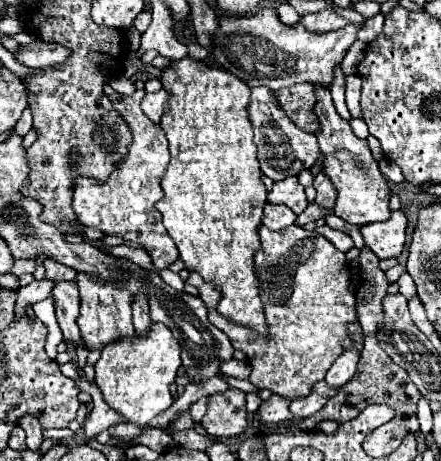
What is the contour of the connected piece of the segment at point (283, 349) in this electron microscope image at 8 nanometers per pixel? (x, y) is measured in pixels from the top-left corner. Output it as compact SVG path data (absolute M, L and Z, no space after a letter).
M261 225L259 235L261 249L255 253L255 273L259 277L259 295L269 323L269 337L255 335L221 317L215 311L219 291L197 273L189 273L187 283L199 289L199 297L209 309L209 321L229 337L235 349L247 355L253 367L249 381L295 401L309 395L311 387L325 377L331 363L343 353L341 341L349 339L347 327L357 323L355 295L349 289L349 267L345 253L327 243L317 231L295 225L283 231L269 231Z

